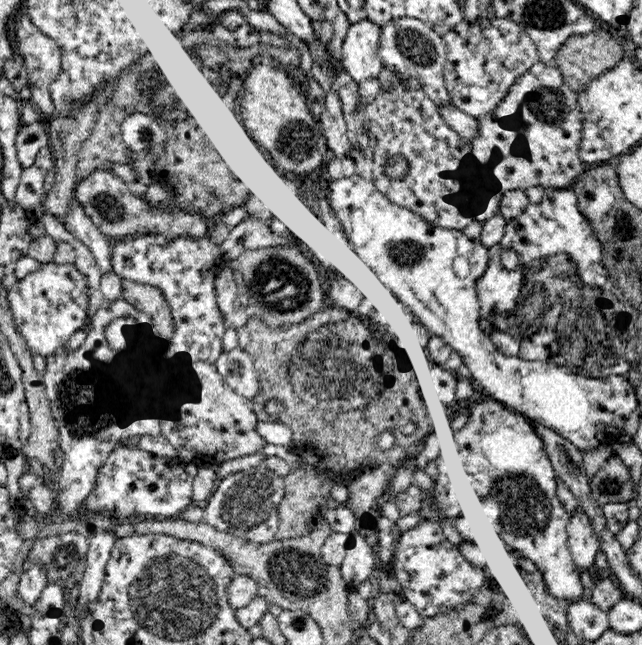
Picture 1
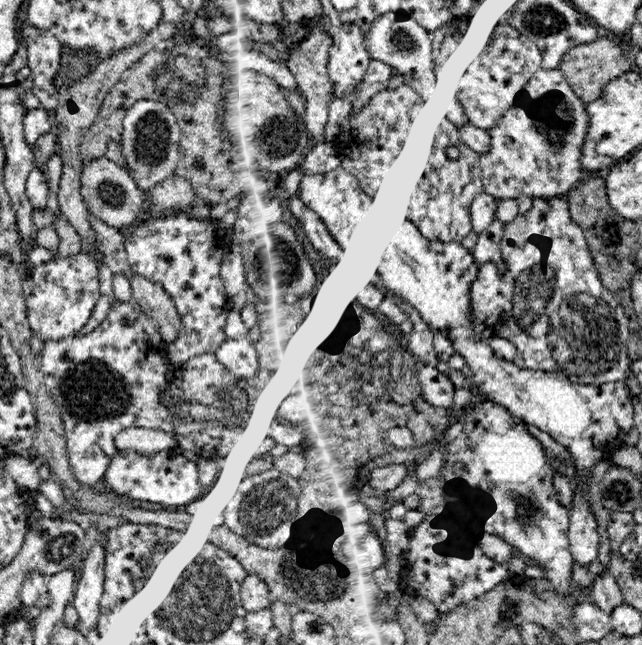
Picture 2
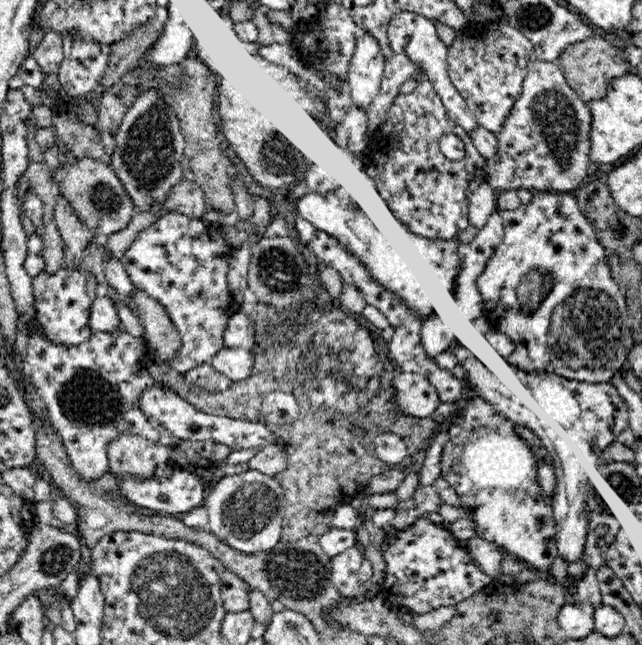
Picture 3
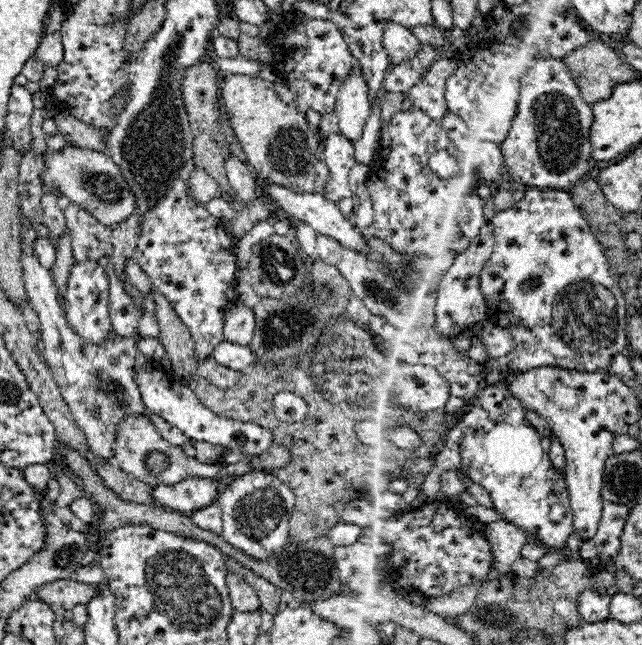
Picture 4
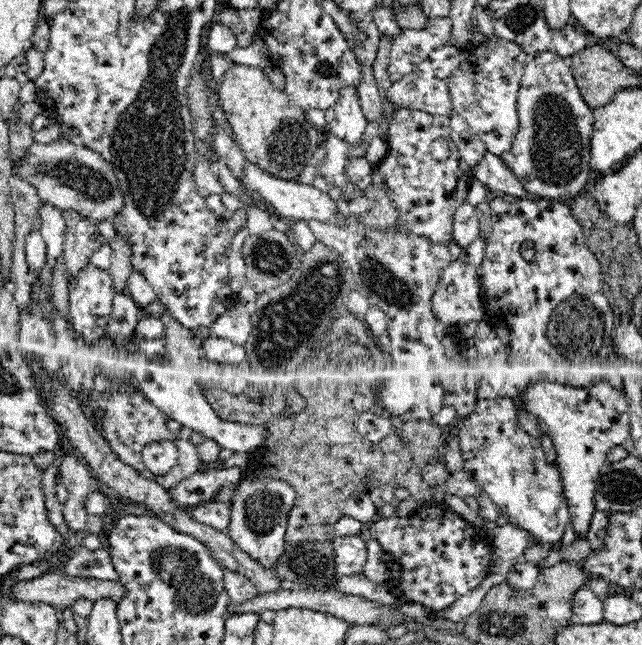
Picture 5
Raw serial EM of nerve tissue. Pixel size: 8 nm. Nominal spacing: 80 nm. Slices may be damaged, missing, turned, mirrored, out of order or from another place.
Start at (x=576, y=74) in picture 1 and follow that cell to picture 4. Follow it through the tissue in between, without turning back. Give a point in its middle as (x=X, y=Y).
(x=597, y=69)

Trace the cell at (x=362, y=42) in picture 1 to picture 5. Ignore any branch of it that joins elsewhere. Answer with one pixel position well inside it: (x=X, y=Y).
(x=350, y=123)

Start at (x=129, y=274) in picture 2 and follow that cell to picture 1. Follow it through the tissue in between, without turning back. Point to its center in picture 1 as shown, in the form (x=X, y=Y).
(x=77, y=223)

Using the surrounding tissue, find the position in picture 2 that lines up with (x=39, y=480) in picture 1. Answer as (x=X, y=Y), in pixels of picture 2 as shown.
(x=39, y=472)

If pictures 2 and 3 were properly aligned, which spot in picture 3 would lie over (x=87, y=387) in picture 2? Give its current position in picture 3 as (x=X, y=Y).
(x=80, y=399)

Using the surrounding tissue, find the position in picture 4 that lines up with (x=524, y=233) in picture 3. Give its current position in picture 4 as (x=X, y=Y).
(x=517, y=232)

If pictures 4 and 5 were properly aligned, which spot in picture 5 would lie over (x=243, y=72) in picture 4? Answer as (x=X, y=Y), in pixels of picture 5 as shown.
(x=243, y=65)

